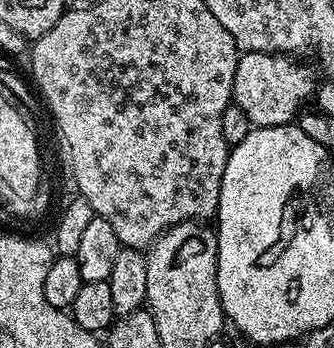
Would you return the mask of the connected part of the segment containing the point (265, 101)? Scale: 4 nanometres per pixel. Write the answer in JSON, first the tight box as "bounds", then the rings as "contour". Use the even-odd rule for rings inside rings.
{"bounds":[232,52,313,129],"contour":[[[242,52],[237,59],[233,76],[232,104],[249,120],[250,126],[266,129],[290,124],[298,116],[297,108],[304,103],[313,85],[303,70],[292,65],[283,55]]]}

